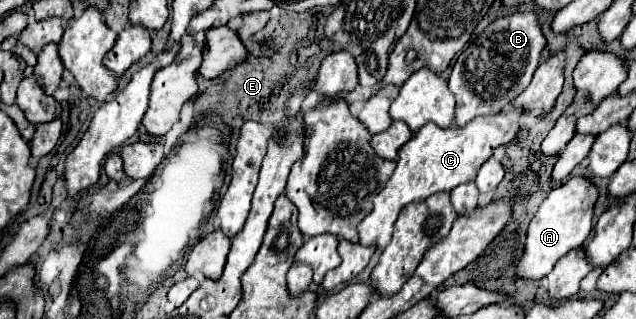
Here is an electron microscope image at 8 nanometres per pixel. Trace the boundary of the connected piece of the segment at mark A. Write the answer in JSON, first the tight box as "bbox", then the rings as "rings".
{"bbox":[517,177,597,281],"rings":[[[571,177],[567,183],[555,187],[529,223],[525,249],[517,263],[517,277],[525,281],[541,281],[561,257],[565,257],[573,247],[581,247],[591,233],[595,201],[597,187],[585,177]]]}

